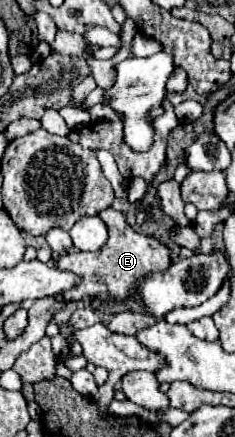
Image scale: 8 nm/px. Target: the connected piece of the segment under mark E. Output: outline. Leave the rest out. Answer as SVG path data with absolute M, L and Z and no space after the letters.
M104 209L100 213L100 219L108 225L108 243L94 253L68 253L60 259L56 259L58 269L64 271L72 271L78 273L82 277L82 285L78 285L78 289L72 289L70 293L64 293L66 301L80 301L84 297L92 297L92 299L130 299L130 291L136 289L138 281L144 279L150 273L156 271L166 271L172 265L170 259L170 251L166 245L158 243L152 237L146 235L138 235L128 223L126 217L116 211L116 209Z

